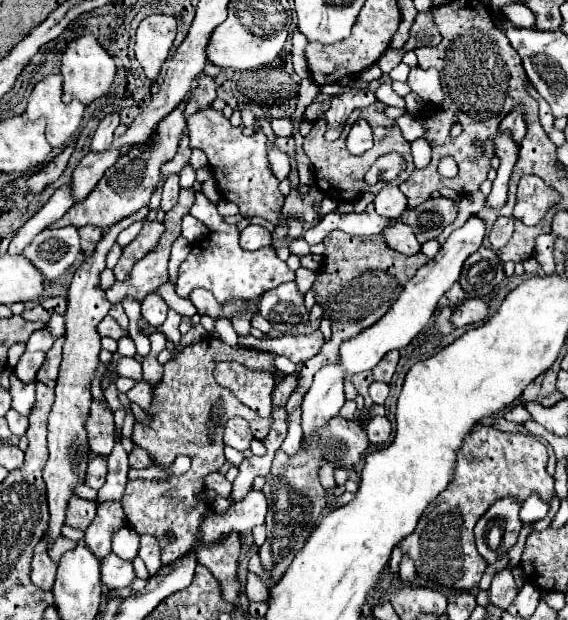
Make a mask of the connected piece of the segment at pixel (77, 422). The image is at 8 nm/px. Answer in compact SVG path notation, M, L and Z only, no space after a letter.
M148 206L140 208L140 212L134 212L132 216L126 216L120 220L120 224L112 224L96 244L96 250L92 256L88 256L82 266L76 270L70 288L68 288L68 310L64 314L66 318L66 344L63 346L62 364L60 364L60 374L55 387L55 401L50 416L48 416L48 450L50 458L44 466L44 482L46 482L46 494L48 494L48 508L50 508L50 544L60 536L60 530L64 526L64 516L66 516L66 502L72 496L72 488L76 484L84 482L86 474L86 464L90 458L88 450L88 440L86 440L86 428L84 422L90 412L90 380L94 378L96 366L98 366L98 352L100 352L100 334L96 326L100 320L108 314L110 302L106 300L102 288L100 288L100 274L104 270L106 254L116 242L116 236L128 228L130 224L144 220L150 211Z

